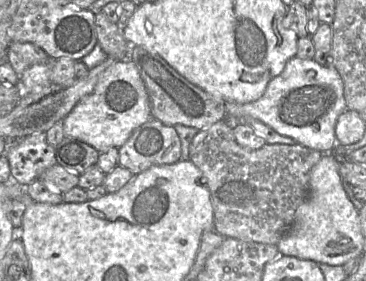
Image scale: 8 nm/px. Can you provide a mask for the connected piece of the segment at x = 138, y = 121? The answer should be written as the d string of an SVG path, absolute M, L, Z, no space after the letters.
M121 60L115 61L101 74L93 91L63 119L63 133L102 152L112 146L121 147L136 128L150 119L151 106L144 82L131 60Z

